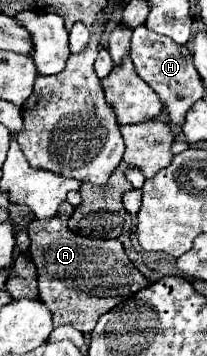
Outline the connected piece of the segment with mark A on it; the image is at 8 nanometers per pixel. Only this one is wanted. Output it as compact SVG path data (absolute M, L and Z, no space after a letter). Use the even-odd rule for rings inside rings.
M67 201L59 207L57 215L51 219L33 219L29 223L29 237L31 237L31 257L33 263L39 271L39 285L41 285L41 301L47 305L47 309L51 311L53 327L59 325L73 325L83 333L91 333L95 323L99 321L99 317L107 311L111 311L113 307L117 307L121 303L121 299L133 297L137 291L145 289L151 285L149 279L145 279L139 269L129 261L129 257L123 251L123 245L119 239L87 239L87 237L79 237L75 235L69 227L67 221L73 215L73 205L69 205Z

